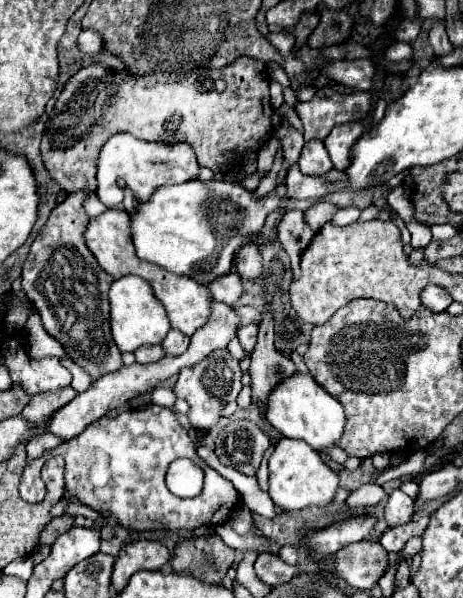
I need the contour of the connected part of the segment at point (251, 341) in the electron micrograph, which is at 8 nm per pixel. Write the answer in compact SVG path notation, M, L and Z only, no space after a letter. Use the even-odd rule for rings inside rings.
M257 324L239 326L237 336L239 336L239 342L241 342L243 350L245 350L245 352L251 352L253 346L255 346L255 342L257 342Z

